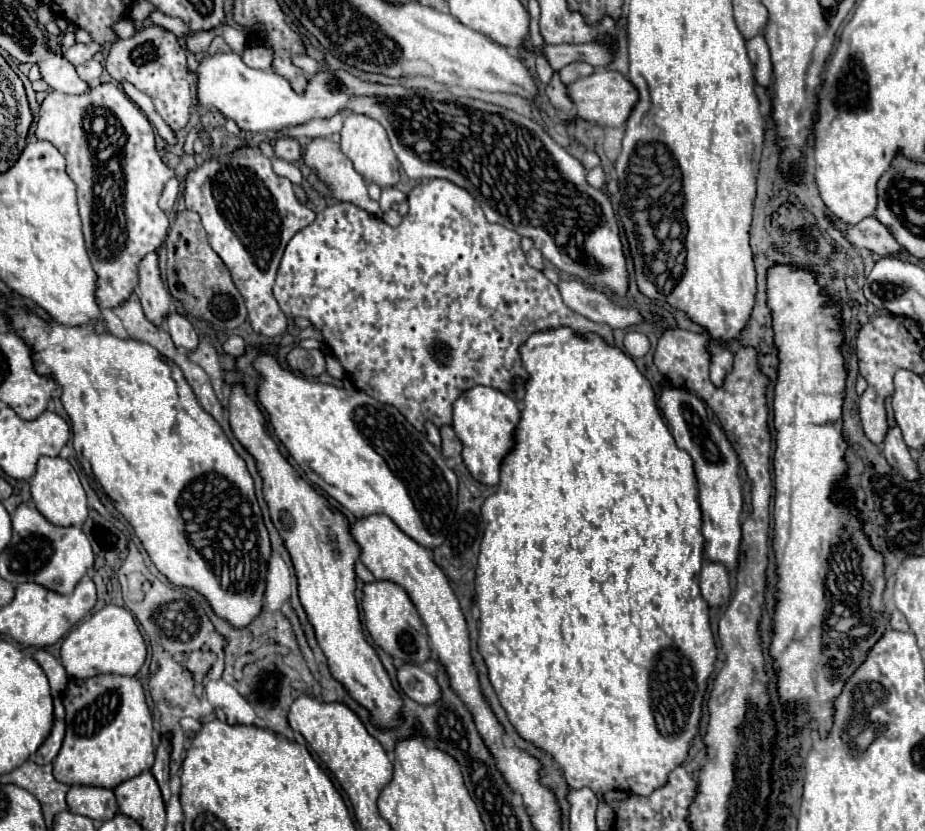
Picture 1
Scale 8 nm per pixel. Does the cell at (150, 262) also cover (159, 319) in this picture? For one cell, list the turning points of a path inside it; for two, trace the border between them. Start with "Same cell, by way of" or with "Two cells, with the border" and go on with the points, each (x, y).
Same cell, by way of (154, 286), (152, 295)

